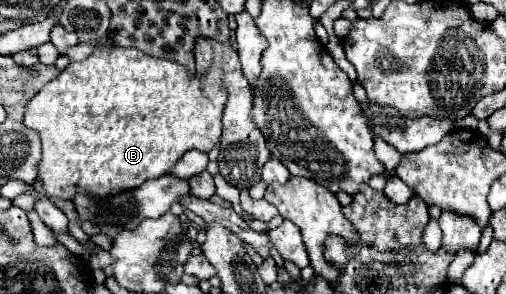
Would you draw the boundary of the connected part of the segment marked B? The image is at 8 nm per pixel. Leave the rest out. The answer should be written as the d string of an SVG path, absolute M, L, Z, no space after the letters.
M113 46L111 54L91 54L83 62L71 62L55 80L39 90L25 110L23 124L37 130L43 144L39 180L47 196L73 200L77 192L111 196L133 190L149 178L159 178L191 148L209 152L221 140L221 116L227 102L223 70L211 64L201 76L187 72L175 60L155 58L137 48Z

